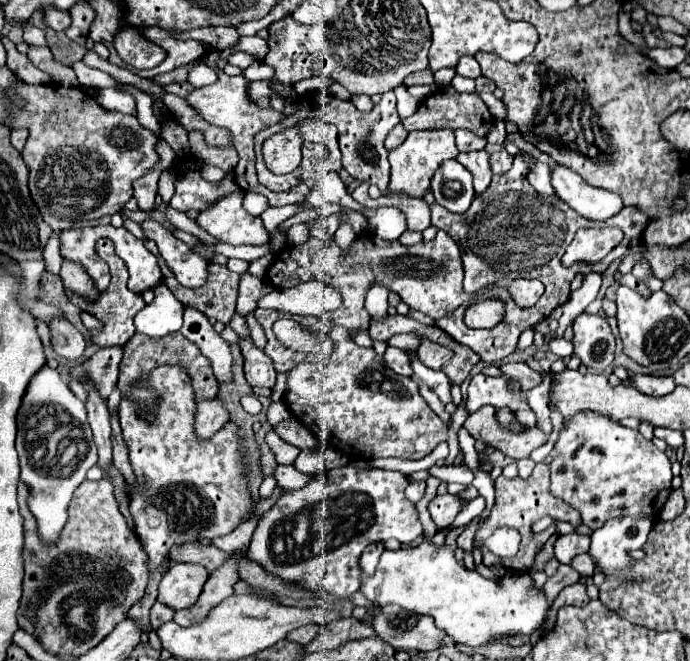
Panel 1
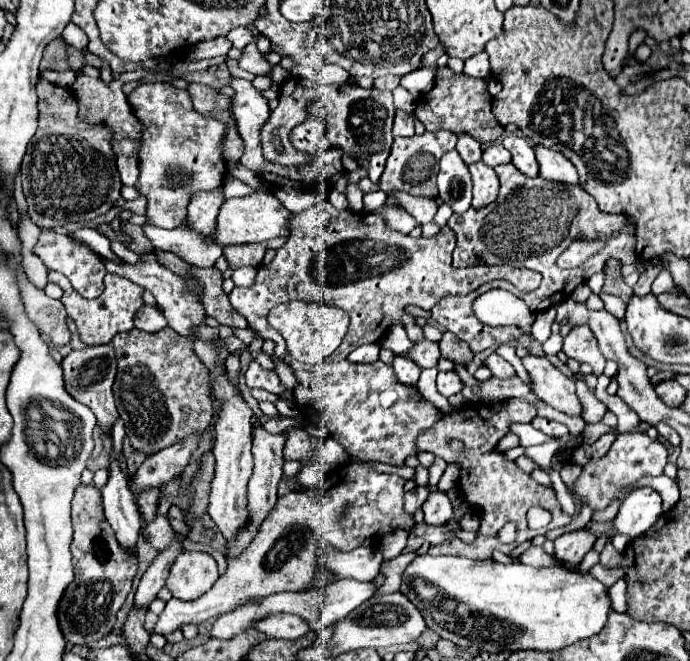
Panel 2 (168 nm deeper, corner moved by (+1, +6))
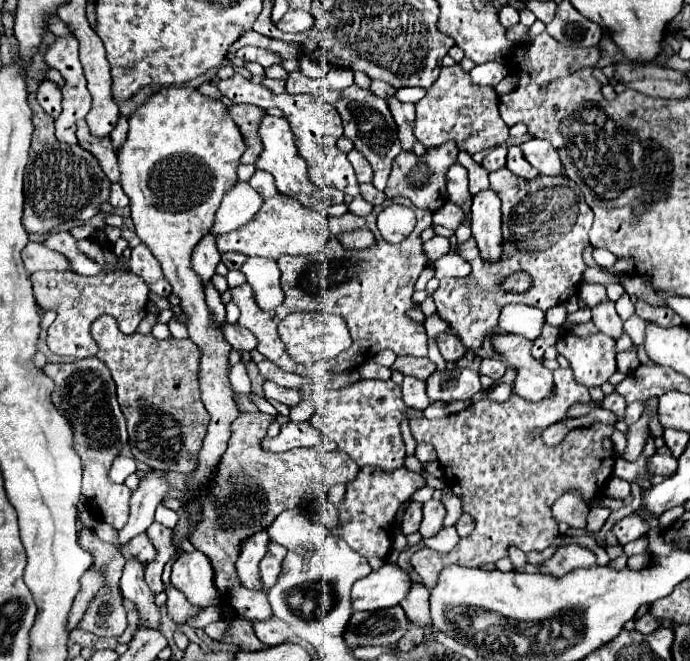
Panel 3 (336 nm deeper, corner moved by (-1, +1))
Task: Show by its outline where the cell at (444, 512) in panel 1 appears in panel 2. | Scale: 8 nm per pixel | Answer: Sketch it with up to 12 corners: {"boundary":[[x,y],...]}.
{"boundary":[[431,492],[425,524],[445,524],[453,508],[447,494]]}

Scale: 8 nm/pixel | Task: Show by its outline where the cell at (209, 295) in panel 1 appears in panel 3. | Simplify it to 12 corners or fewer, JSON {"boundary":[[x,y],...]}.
{"boundary":[[223,325],[227,343],[237,351],[253,351],[255,337],[241,325]]}

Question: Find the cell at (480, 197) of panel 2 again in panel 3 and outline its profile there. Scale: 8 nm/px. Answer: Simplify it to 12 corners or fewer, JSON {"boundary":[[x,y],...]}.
{"boundary":[[491,189],[471,205],[483,261],[503,255],[501,201]]}

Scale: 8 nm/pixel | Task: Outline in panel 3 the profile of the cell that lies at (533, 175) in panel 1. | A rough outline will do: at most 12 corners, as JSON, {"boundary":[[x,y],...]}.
{"boundary":[[517,145],[509,147],[507,169],[523,179],[539,175]]}

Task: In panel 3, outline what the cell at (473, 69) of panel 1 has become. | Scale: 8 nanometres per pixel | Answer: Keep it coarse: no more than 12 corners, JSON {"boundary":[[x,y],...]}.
{"boundary":[[483,63],[471,71],[477,85],[495,87],[507,69],[499,63]]}

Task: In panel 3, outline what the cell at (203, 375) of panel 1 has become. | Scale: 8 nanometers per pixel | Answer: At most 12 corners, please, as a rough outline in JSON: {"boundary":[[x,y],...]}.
{"boundary":[[91,335],[117,385],[129,447],[151,469],[189,475],[209,413],[199,347]]}

